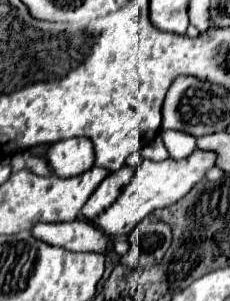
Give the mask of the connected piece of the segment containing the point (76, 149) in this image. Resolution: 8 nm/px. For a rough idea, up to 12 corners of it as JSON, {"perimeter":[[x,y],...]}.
{"perimeter":[[88,138],[56,142],[46,154],[60,178],[84,174],[96,154]]}

